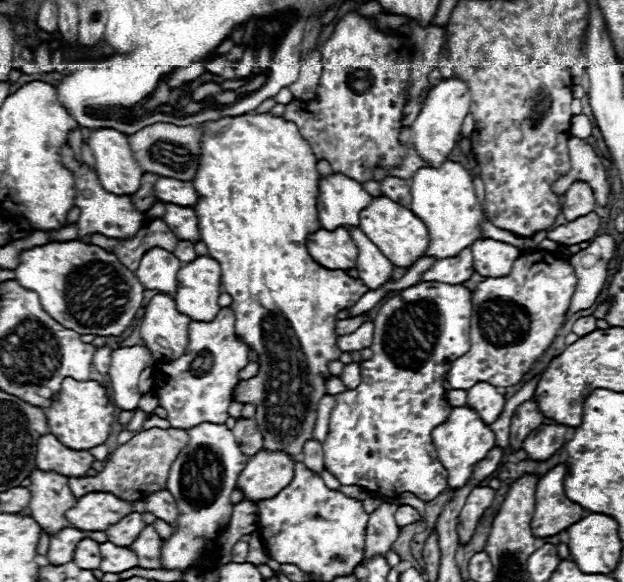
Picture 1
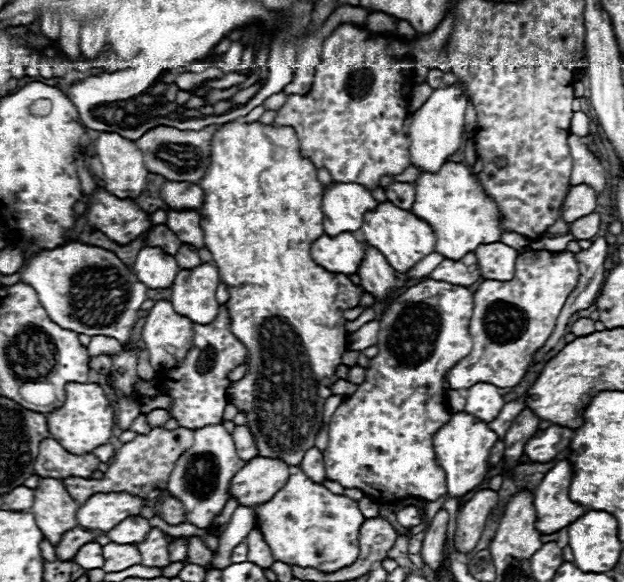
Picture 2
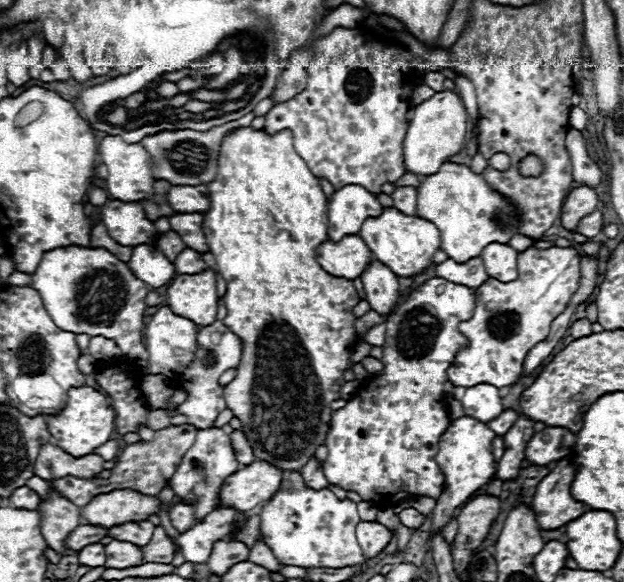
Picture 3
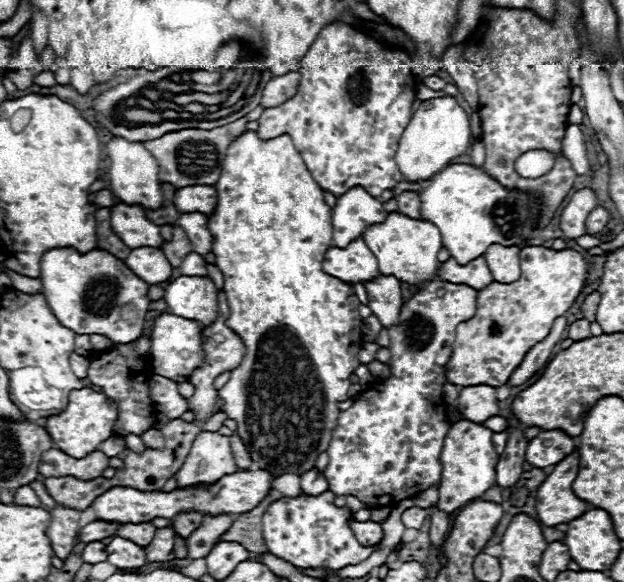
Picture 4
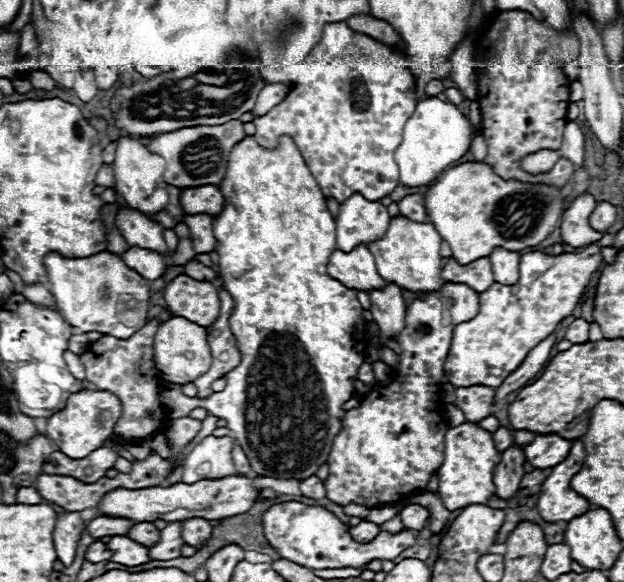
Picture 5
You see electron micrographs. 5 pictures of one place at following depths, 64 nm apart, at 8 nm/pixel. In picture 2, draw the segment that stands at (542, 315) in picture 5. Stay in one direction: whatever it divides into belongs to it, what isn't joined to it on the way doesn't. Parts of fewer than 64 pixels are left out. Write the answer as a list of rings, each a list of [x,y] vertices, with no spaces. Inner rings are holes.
[[[526,250],[516,258],[512,280],[484,280],[474,292],[474,314],[468,328],[474,346],[466,358],[448,370],[450,388],[470,388],[476,382],[488,382],[498,388],[516,386],[532,366],[534,354],[554,332],[560,310],[574,292],[578,276],[572,252]]]

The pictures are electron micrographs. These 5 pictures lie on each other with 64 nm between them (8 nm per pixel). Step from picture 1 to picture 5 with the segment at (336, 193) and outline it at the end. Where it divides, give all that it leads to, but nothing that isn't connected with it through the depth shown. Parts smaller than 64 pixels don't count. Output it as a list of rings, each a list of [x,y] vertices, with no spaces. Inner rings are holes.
[[[360,192],[340,204],[336,220],[336,248],[350,252],[358,244],[368,244],[386,232],[390,214],[380,202],[366,200]]]

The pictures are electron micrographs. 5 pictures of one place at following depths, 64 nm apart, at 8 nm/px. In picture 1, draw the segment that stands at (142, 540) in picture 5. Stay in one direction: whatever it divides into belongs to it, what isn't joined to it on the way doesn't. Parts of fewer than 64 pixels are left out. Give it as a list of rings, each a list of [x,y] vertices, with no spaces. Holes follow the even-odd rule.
[[[132,512],[126,518],[122,518],[120,522],[116,522],[114,526],[108,526],[104,532],[106,532],[106,536],[108,536],[108,540],[112,544],[116,544],[116,546],[130,546],[138,538],[138,534],[140,534],[140,530],[144,526],[146,524],[142,522],[140,514]]]

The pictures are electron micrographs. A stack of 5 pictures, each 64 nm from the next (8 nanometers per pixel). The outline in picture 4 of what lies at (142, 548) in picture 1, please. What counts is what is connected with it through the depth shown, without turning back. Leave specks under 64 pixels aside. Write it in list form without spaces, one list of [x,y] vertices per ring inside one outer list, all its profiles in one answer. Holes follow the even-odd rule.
[[[158,528],[154,540],[144,546],[148,562],[170,562],[174,560],[174,530]]]

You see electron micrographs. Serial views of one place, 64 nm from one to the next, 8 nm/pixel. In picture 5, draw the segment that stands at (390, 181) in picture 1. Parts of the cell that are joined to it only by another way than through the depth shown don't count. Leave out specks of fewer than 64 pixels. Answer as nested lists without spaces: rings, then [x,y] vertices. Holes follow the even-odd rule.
[[[408,194],[404,196],[400,202],[400,214],[414,220],[414,222],[428,222],[426,218],[426,210],[424,210],[424,202],[422,202],[422,196],[420,194]]]

